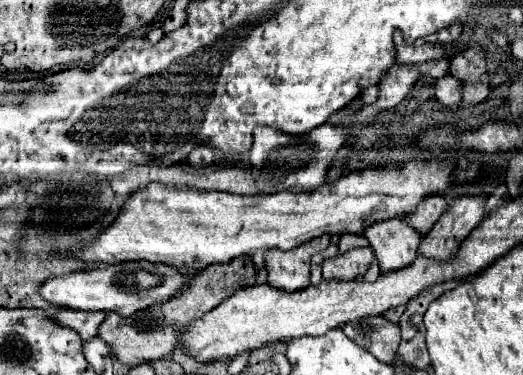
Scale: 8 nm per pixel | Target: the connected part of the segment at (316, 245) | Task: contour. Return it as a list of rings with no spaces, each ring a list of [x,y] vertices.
[[[324,234],[292,250],[266,250],[264,260],[268,268],[268,284],[288,292],[306,288],[310,284],[310,258],[314,252],[324,250],[328,244],[330,236]]]

